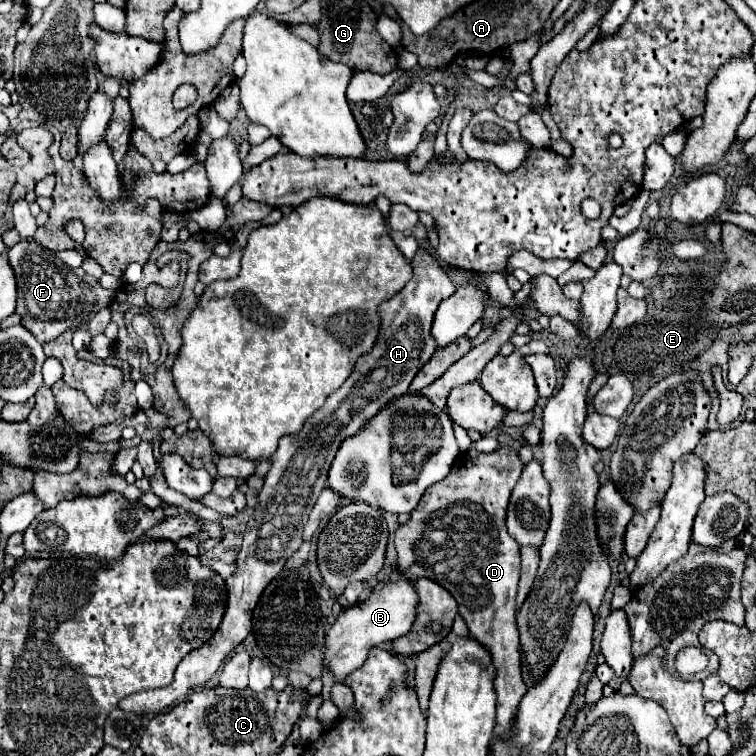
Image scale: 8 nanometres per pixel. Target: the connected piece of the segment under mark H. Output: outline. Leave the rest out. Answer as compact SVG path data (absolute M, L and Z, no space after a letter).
M427 249L417 251L413 265L413 279L389 301L379 307L381 313L381 329L375 347L359 357L353 375L345 381L345 385L335 391L325 405L315 411L303 425L303 431L297 435L285 435L279 439L279 449L275 451L273 465L265 477L263 489L259 493L259 501L255 505L255 513L247 523L243 547L237 555L237 571L227 579L229 603L227 613L215 631L215 635L199 649L191 651L183 657L177 667L173 687L141 691L119 701L119 709L131 711L135 715L145 713L161 713L171 707L175 701L183 701L189 691L205 685L223 659L245 641L251 631L251 609L255 609L263 589L279 575L285 561L301 547L303 543L303 527L307 523L309 511L313 509L319 493L325 489L327 471L331 461L335 459L335 451L343 439L355 435L371 415L379 413L391 399L405 395L417 371L431 359L435 353L435 341L431 337L433 315L443 299L455 293L455 285L447 277L447 273L439 267L439 263L431 257Z

